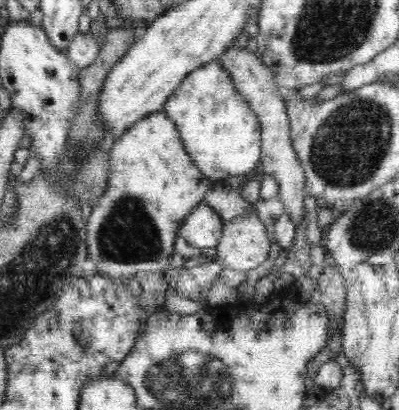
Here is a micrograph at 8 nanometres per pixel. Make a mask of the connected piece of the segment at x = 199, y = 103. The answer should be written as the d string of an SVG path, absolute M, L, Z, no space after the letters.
M218 61L189 73L168 97L163 111L177 126L191 160L212 183L221 184L231 177L245 176L257 167L261 155L259 121L231 75Z

